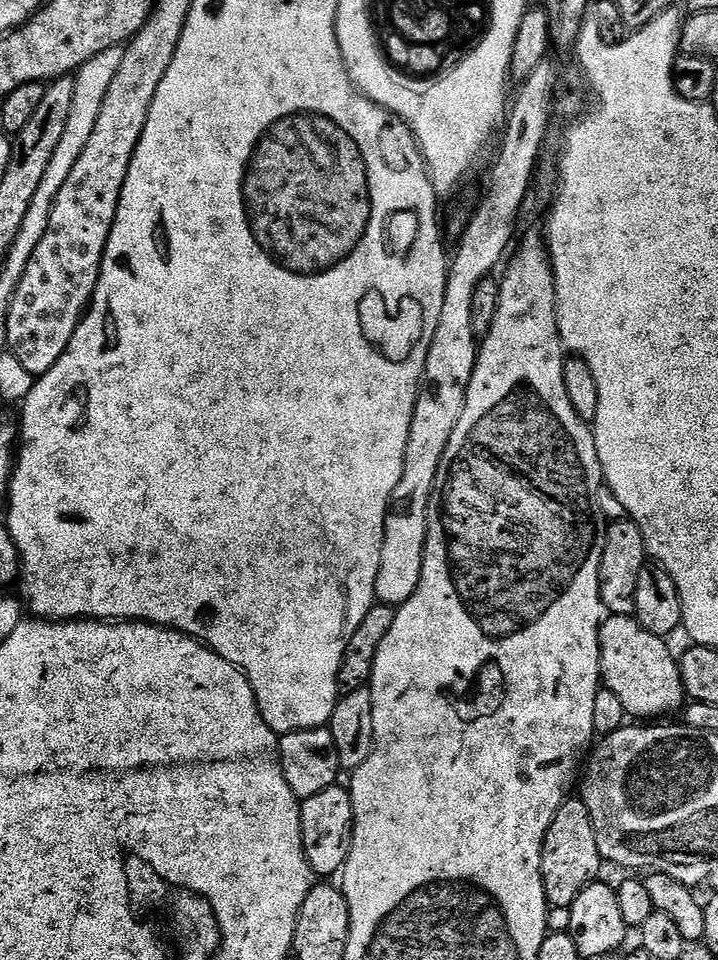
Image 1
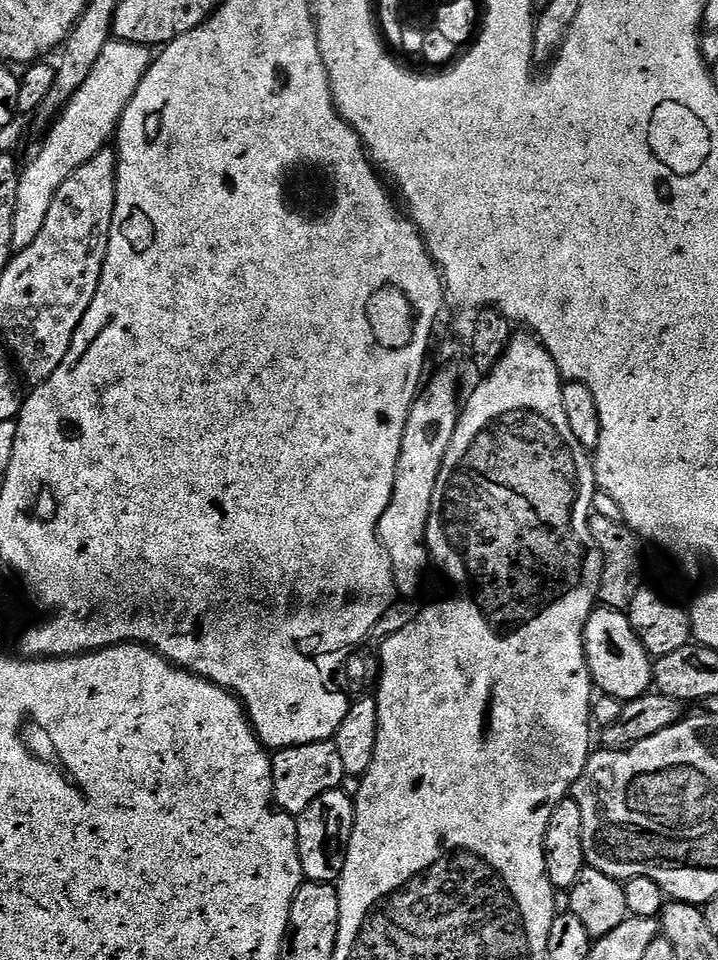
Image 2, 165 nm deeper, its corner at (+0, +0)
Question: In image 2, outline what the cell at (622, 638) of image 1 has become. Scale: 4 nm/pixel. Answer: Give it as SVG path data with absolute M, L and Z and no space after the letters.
M597 607L584 628L585 652L588 668L592 672L593 685L603 695L627 702L645 695L654 684L654 660L648 655L636 627L623 611Z

